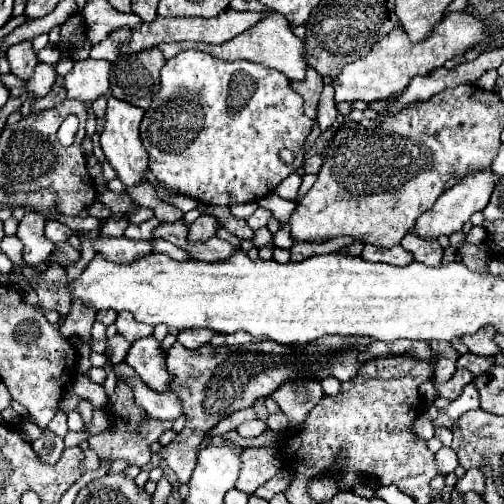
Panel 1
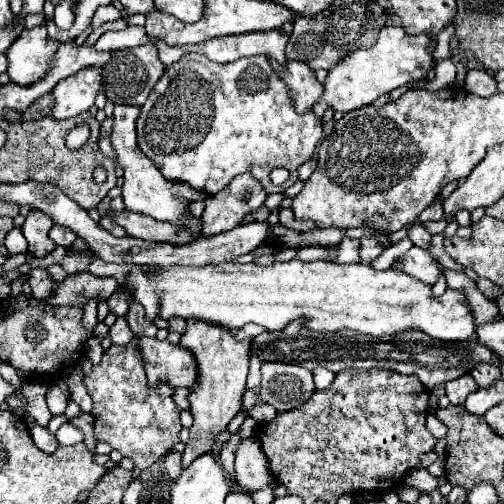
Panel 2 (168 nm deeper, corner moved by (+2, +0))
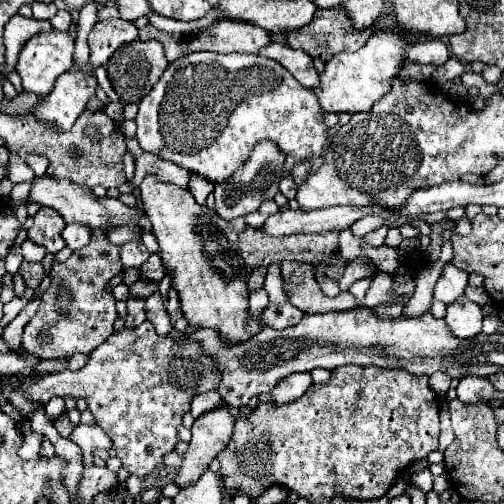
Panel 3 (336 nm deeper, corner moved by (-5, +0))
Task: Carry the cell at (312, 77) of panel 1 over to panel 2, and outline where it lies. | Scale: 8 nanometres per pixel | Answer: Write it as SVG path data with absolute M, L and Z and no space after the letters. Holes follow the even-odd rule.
M270 60L272 68L280 74L280 78L288 84L294 106L298 112L306 112L322 94L322 84L316 80L314 72L296 60L288 60L286 66L280 66L276 60Z

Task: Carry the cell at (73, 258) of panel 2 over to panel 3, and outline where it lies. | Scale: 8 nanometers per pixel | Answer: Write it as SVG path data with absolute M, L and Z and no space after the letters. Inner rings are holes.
M93 230L91 242L85 248L75 250L71 258L61 264L53 262L51 266L53 282L41 296L43 304L39 306L37 314L25 326L21 334L21 346L39 360L51 360L51 358L69 360L77 352L91 354L113 334L113 322L117 320L115 298L111 292L105 290L105 284L121 270L123 264L119 258L119 246L109 244L105 240L103 230ZM61 288L69 292L69 306L65 314L57 310L57 298L61 294Z

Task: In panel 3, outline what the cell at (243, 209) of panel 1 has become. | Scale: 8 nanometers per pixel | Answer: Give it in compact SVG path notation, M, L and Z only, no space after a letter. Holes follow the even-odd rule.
M263 140L253 148L251 158L231 176L227 182L221 182L215 186L215 212L223 220L233 220L239 216L247 216L255 212L265 200L273 200L273 196L279 192L279 180L281 180L281 168L283 168L285 154L277 150L275 142Z

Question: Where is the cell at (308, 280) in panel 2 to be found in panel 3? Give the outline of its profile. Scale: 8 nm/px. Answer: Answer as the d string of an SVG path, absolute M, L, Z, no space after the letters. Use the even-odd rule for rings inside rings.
M465 296L457 298L453 304L447 306L447 328L457 338L473 338L482 332L483 312L482 307Z

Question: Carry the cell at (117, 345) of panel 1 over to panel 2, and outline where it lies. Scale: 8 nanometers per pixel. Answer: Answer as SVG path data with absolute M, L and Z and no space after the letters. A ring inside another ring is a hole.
M120 316L114 322L114 326L110 328L110 340L112 340L112 344L126 344L132 336L134 334L132 334L132 330L130 330L130 326L128 326L128 322L126 322L124 316Z

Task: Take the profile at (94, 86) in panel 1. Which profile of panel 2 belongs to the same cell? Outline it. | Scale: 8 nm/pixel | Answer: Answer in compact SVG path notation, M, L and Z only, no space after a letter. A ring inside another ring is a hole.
M84 68L60 80L58 86L52 90L54 96L52 118L66 120L78 116L80 112L86 112L94 104L100 84L102 84L100 68Z

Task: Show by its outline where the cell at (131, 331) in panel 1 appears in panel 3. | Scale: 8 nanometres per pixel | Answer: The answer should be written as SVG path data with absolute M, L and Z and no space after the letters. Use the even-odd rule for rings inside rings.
M155 292L153 296L149 296L145 300L145 312L147 312L147 320L155 326L155 330L161 336L167 336L173 330L173 324L169 322L169 314L165 310L165 304L163 304L159 292Z

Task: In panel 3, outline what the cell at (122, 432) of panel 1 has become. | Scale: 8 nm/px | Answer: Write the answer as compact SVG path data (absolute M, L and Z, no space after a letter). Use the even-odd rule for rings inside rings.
M143 322L141 326L133 330L119 330L107 338L91 356L89 362L77 370L63 370L55 374L45 376L21 376L17 374L17 392L21 392L25 398L37 404L49 402L53 396L73 396L73 398L85 398L89 404L89 412L95 416L97 424L105 430L105 434L111 438L111 442L117 448L117 456L121 458L123 466L135 474L135 476L147 476L157 466L163 464L165 454L173 452L179 442L179 428L183 414L189 412L189 402L199 392L209 392L219 384L219 372L215 368L215 362L201 354L201 348L197 342L185 342L183 346L177 346L173 338L159 336L151 322Z

